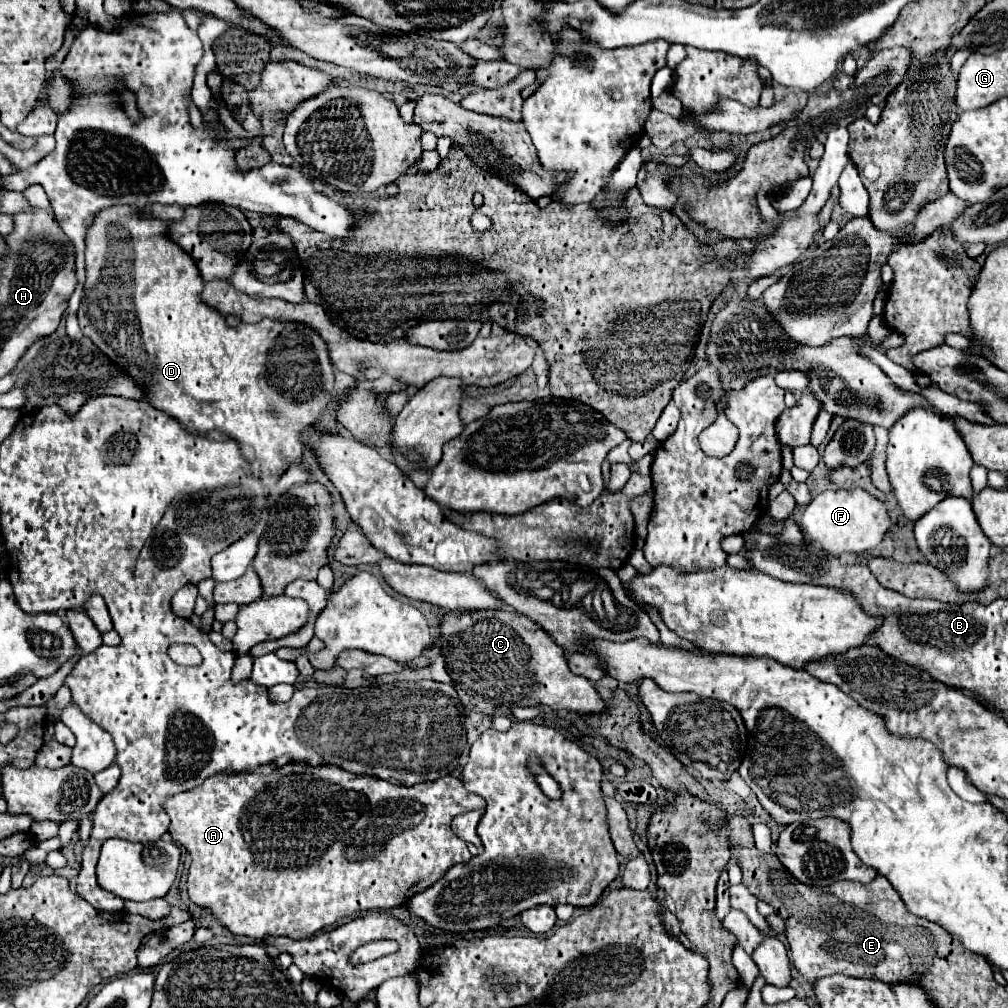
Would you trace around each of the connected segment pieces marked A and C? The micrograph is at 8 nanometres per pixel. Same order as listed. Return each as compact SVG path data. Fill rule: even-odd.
M289 763L281 769L277 769L275 765L263 765L251 773L209 777L197 789L167 797L163 809L171 817L169 835L173 837L173 841L181 843L191 853L187 891L193 903L211 911L211 915L235 935L247 935L251 939L261 939L267 935L287 935L291 939L309 939L317 931L331 927L337 919L343 919L355 913L367 913L367 911L391 913L393 909L401 907L407 899L411 899L415 893L431 887L439 877L443 877L443 873L451 865L467 863L471 859L471 853L467 849L467 843L451 831L451 821L455 815L475 811L475 809L485 809L485 805L487 803L483 797L469 793L461 785L461 781L451 775L445 775L429 783L417 783L413 787L403 787L403 785L393 785L389 781L369 777L369 775L353 775L331 765L311 767L305 763Z
M469 611L469 613L445 613L441 623L441 651L447 663L447 671L455 681L455 689L469 693L477 701L491 701L493 705L545 705L551 709L567 709L575 713L603 713L605 701L589 679L573 675L569 671L563 649L553 641L545 629L541 629L529 617L515 611Z

